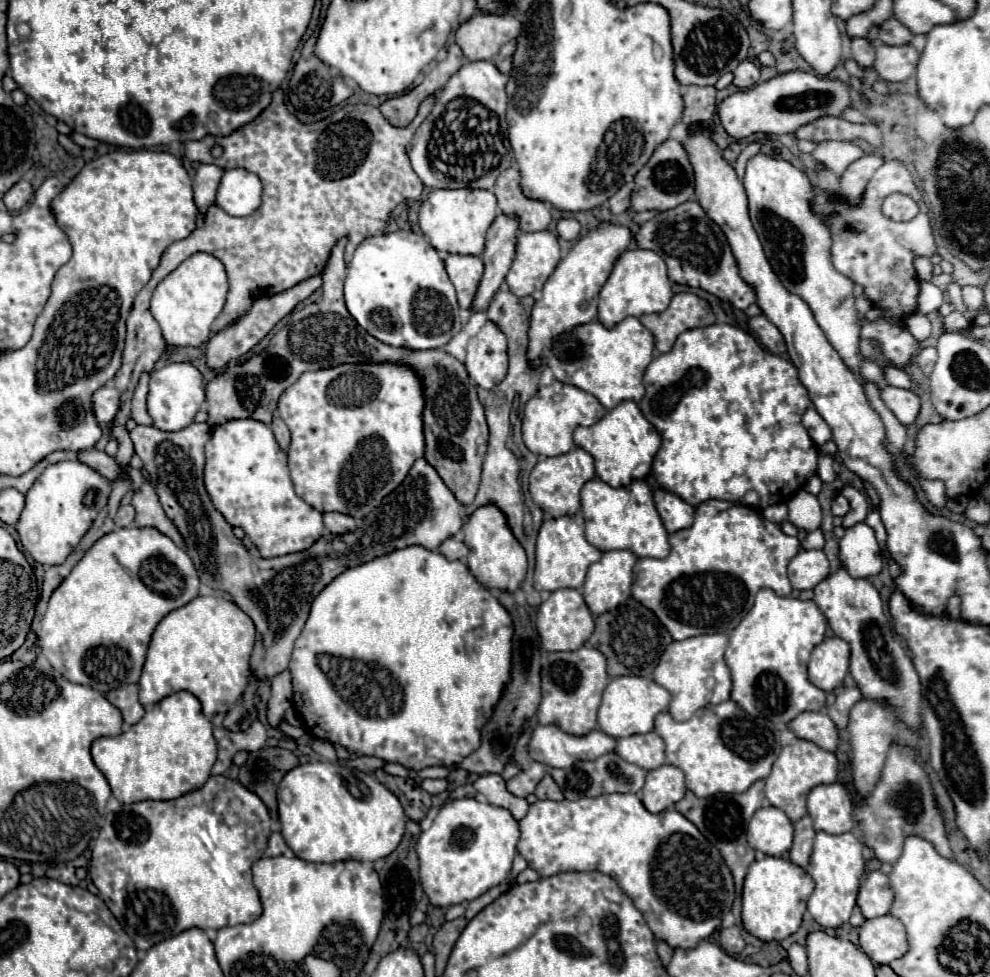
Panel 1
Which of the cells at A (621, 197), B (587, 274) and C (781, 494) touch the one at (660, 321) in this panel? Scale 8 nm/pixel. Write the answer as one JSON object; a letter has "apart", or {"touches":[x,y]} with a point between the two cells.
{"A":"apart","B":"apart","C":{"touches":[681,333]}}

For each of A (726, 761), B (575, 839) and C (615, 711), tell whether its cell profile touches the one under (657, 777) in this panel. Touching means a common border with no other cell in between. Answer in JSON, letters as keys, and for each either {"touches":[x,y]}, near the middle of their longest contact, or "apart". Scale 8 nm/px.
{"A":{"touches":[682,773]},"B":{"touches":[651,811]},"C":"apart"}

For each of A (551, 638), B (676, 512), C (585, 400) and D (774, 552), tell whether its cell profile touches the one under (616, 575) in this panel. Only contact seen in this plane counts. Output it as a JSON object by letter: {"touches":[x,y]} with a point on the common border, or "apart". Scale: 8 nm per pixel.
{"A":{"touches":[586,603]},"B":"apart","C":"apart","D":{"touches":[633,577]}}

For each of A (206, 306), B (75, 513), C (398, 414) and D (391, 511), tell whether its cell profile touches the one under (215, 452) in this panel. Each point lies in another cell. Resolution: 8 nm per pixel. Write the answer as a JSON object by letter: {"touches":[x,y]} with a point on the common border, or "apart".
{"A":"apart","B":"apart","C":{"touches":[294,488]},"D":{"touches":[204,482]}}

